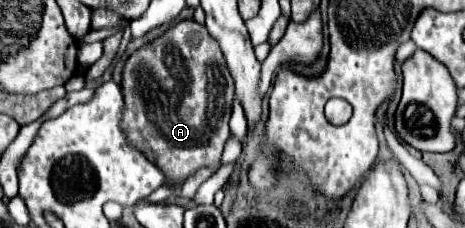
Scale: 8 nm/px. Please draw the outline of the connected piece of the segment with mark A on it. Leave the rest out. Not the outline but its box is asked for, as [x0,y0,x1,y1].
[121,19,235,187]

